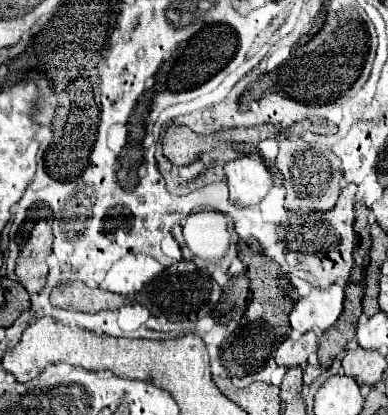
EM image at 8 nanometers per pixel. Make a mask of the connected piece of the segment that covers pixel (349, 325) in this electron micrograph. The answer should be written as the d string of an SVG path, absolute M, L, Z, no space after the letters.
M345 304L343 314L339 316L339 320L333 324L333 328L329 328L321 336L317 356L319 356L319 364L323 368L329 368L331 362L335 360L335 356L341 350L345 350L349 340L353 340L359 316L361 316L361 308L351 308L351 304Z

